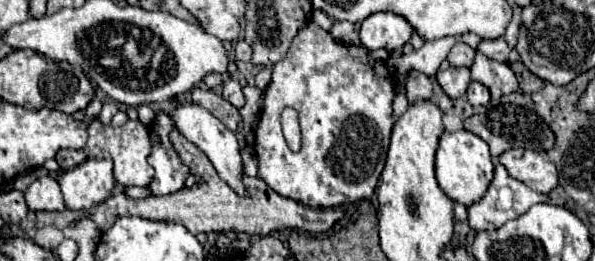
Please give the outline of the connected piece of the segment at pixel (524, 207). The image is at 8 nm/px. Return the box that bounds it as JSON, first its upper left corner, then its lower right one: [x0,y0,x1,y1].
[467,161,549,231]

